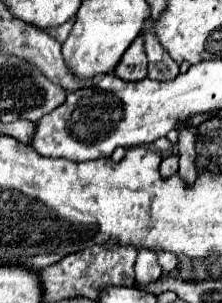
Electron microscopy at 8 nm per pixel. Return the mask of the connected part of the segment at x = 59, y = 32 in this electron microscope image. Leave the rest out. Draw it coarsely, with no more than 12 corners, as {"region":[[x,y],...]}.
{"region":[[75,17],[67,21],[63,27],[47,29],[51,37],[55,37],[59,43],[67,39]]}

